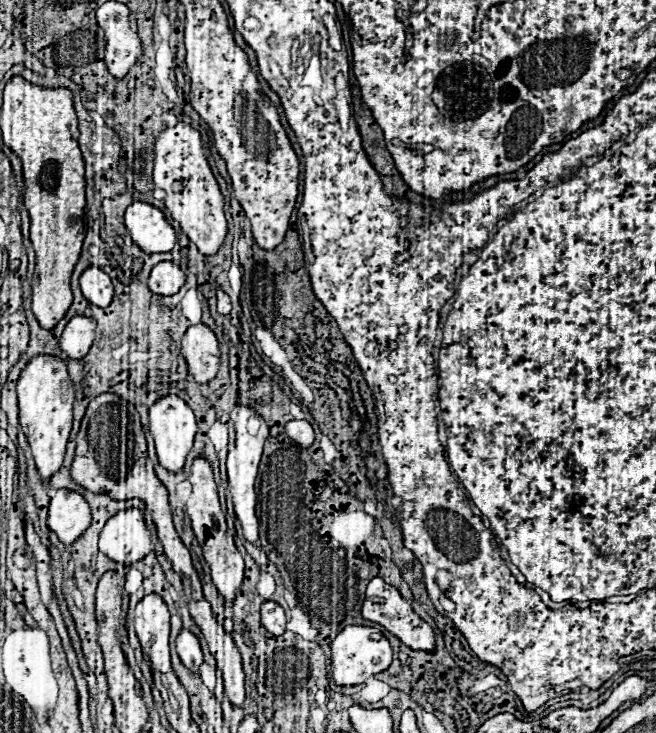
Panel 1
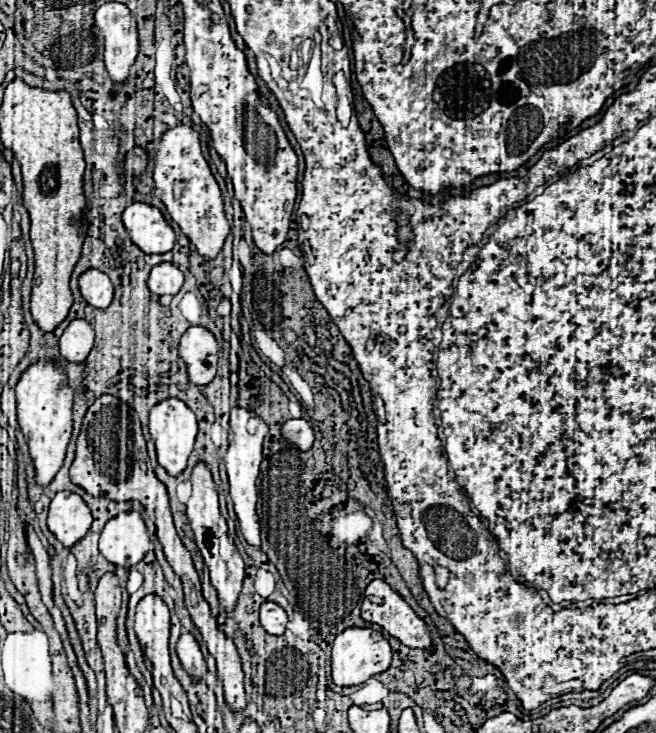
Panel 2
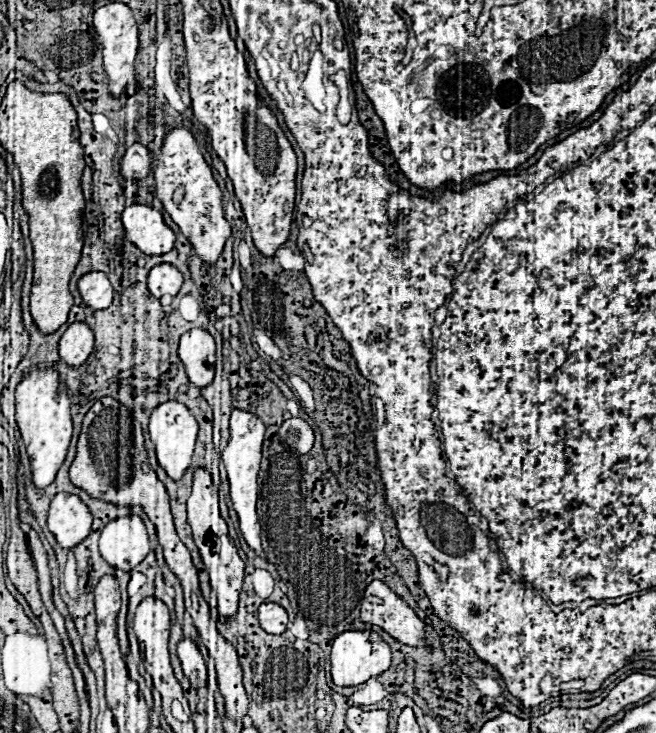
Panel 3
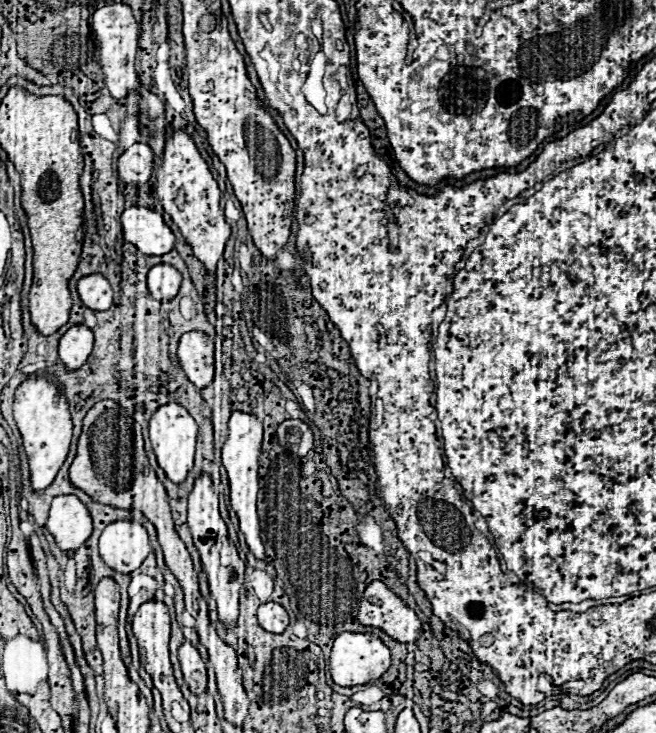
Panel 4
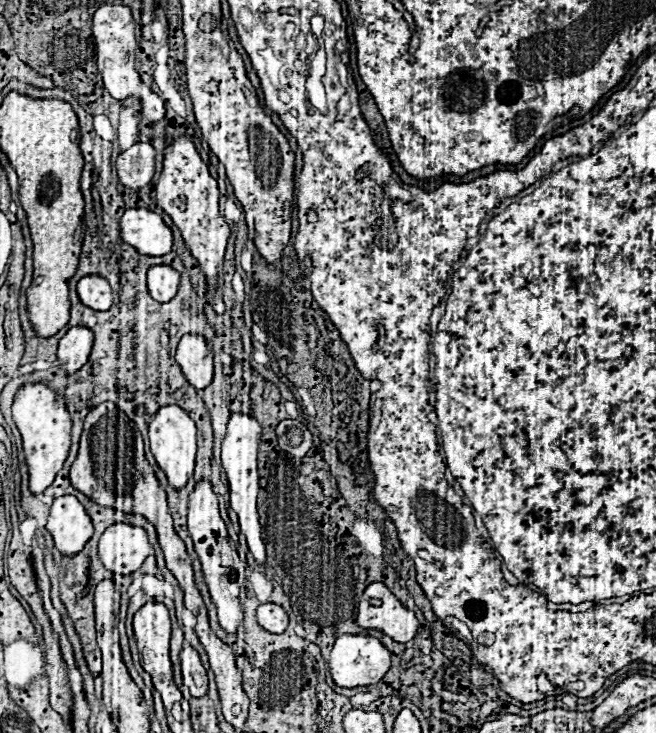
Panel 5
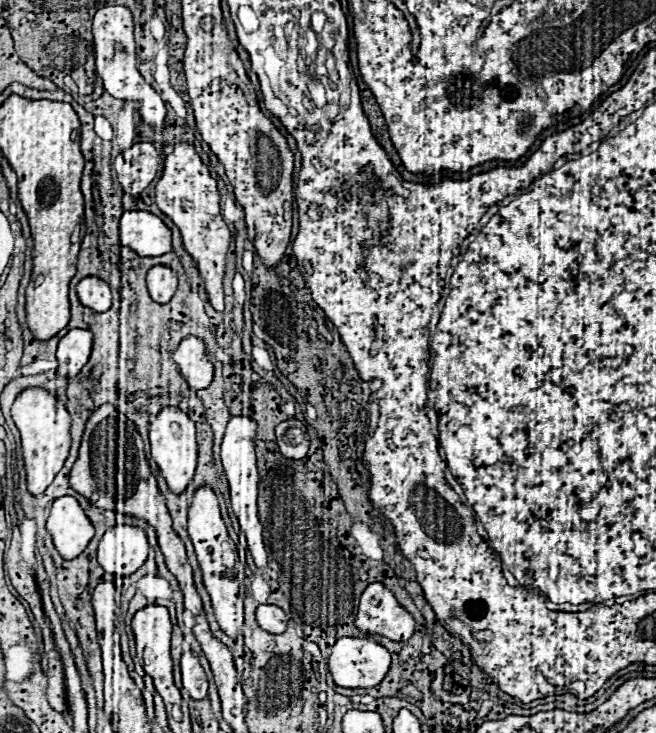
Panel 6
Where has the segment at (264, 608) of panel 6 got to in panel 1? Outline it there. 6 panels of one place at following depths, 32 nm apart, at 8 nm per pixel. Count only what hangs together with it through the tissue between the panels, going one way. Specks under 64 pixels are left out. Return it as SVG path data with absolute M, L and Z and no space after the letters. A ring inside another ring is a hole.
M268 600L262 604L260 612L262 612L262 624L270 634L282 636L286 632L286 614L284 614L282 606Z

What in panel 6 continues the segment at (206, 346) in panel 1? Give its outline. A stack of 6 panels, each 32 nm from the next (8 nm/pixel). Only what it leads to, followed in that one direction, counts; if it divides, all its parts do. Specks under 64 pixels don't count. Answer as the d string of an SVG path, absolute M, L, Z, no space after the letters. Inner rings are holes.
M196 336L182 338L180 346L174 352L174 362L180 366L184 380L194 388L202 390L208 388L214 378L214 366L206 354L206 346Z

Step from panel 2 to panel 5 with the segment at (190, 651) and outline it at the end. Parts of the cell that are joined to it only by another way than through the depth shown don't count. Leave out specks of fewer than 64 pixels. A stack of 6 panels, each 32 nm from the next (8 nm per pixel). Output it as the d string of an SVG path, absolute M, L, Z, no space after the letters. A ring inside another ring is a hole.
M184 646L180 650L180 662L182 662L182 676L184 684L190 688L190 694L200 698L208 690L208 676L206 668L200 662L198 652L192 646Z

